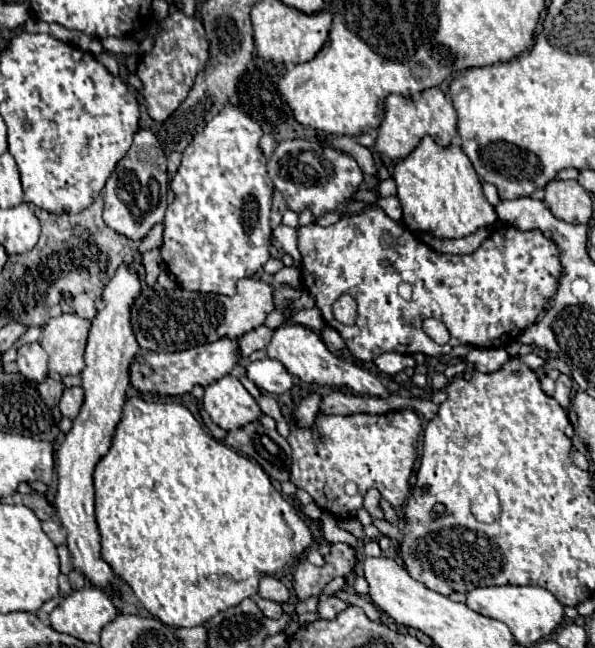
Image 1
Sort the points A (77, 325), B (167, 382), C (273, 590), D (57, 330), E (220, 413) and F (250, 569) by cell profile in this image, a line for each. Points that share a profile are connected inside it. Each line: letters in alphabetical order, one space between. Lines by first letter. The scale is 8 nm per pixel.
A D
B
C
E
F

